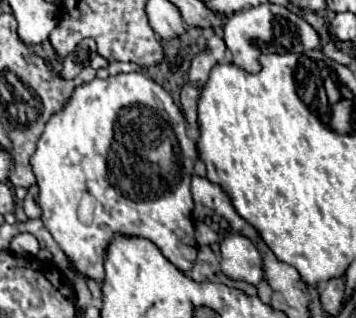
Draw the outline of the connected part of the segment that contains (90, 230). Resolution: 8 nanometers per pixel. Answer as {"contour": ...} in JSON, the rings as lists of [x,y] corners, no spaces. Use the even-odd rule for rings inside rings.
{"contour":[[[120,73],[108,79],[96,77],[90,83],[78,85],[66,105],[50,117],[40,137],[38,149],[30,157],[36,185],[40,189],[38,205],[42,207],[44,227],[50,231],[60,249],[72,259],[76,269],[80,269],[84,275],[92,277],[98,283],[102,283],[104,279],[104,251],[114,233],[150,239],[162,251],[162,255],[186,275],[190,273],[196,259],[198,245],[194,239],[194,225],[190,221],[194,209],[190,179],[194,169],[192,165],[198,159],[196,143],[188,139],[186,127],[182,131],[182,125],[178,125],[178,121],[174,121],[172,129],[172,121],[166,109],[160,101],[156,101],[154,85],[156,83],[144,73]],[[152,153],[154,169],[144,169],[144,161],[150,163],[148,155]],[[114,157],[118,157],[118,167],[112,167]],[[84,201],[90,201],[86,219],[80,213]]]}

